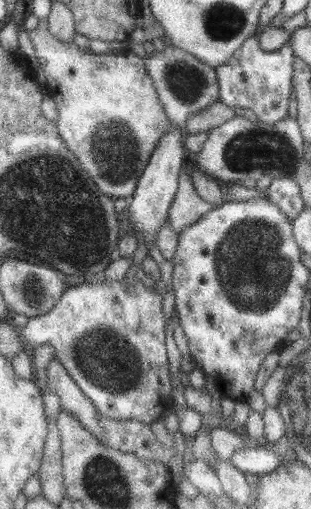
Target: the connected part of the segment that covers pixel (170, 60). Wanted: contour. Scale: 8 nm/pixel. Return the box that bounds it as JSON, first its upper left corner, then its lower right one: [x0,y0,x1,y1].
[143,45,219,126]

